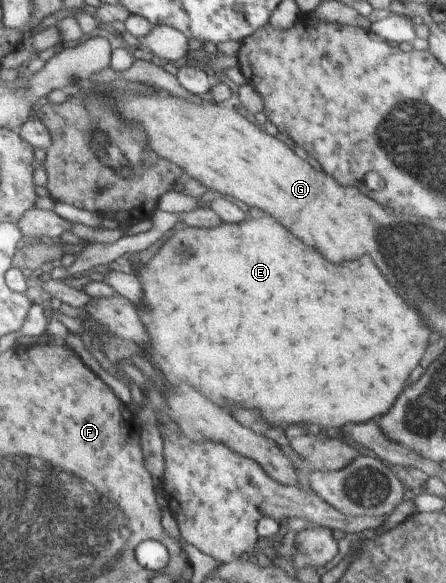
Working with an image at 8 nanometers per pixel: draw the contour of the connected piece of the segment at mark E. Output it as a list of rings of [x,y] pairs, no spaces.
[[[271,215],[248,216],[241,224],[224,222],[221,226],[210,229],[187,226],[175,232],[153,257],[151,256],[144,265],[135,267],[132,272],[139,277],[142,296],[146,296],[147,304],[146,308],[136,306],[150,335],[150,343],[142,347],[144,354],[141,357],[149,360],[150,355],[158,362],[167,378],[166,381],[173,387],[176,385],[193,387],[227,412],[229,410],[224,408],[226,405],[258,410],[271,427],[277,426],[279,430],[293,433],[303,424],[323,424],[328,428],[340,428],[350,423],[366,424],[373,419],[384,417],[385,412],[399,398],[405,380],[409,378],[411,370],[419,364],[419,356],[427,346],[427,332],[425,328],[421,328],[419,316],[407,304],[403,304],[403,300],[395,300],[399,292],[395,292],[395,288],[387,282],[387,278],[379,272],[379,268],[373,264],[369,256],[347,264],[331,264],[315,248],[307,246],[303,240],[283,230]]]

